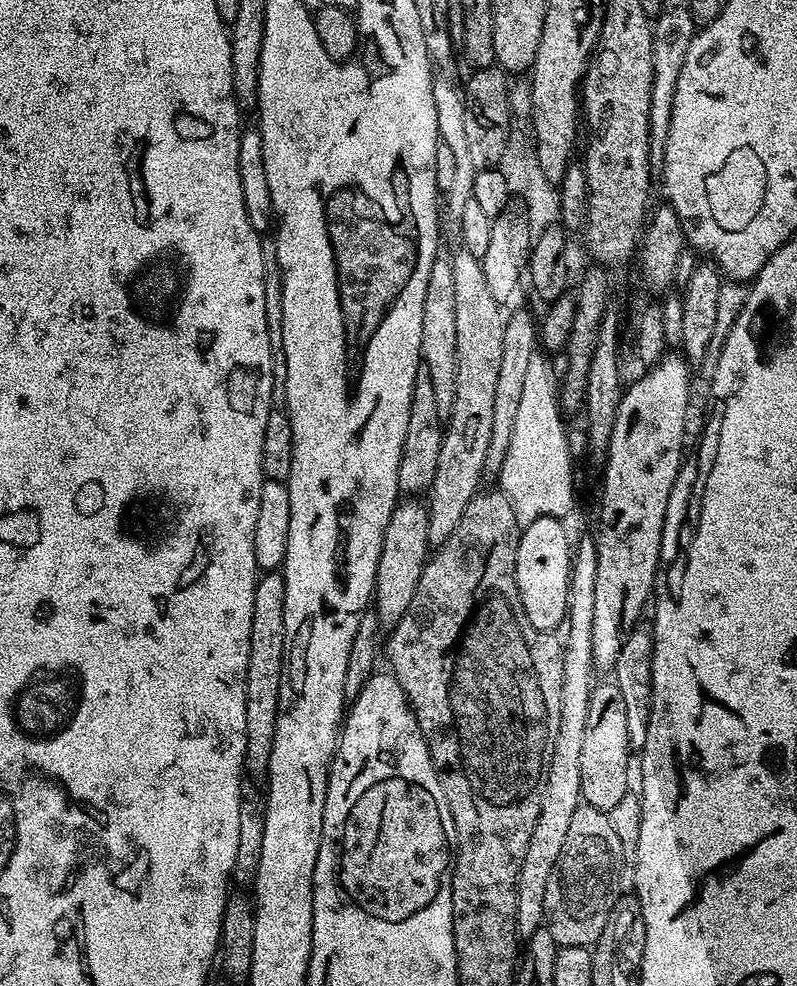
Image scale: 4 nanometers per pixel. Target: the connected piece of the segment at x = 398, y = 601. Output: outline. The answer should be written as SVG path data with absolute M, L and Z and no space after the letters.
M404 498L397 503L390 514L390 522L386 522L386 534L382 534L382 554L378 554L378 570L376 571L376 590L374 593L374 611L376 622L381 629L391 630L406 614L406 606L410 606L410 598L414 598L414 590L418 590L418 578L422 578L422 570L428 562L430 545L428 543L428 510L416 498Z

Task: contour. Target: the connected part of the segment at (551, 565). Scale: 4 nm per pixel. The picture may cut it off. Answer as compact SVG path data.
M547 516L546 518L538 518L538 522L530 522L523 525L520 533L520 545L518 546L518 554L516 555L516 585L518 586L518 594L522 602L522 610L526 610L526 618L530 622L530 626L534 626L534 630L542 630L543 632L555 633L556 627L565 623L568 615L568 579L570 578L570 570L572 569L572 548L570 540L568 544L568 532L564 529L565 521L555 516Z

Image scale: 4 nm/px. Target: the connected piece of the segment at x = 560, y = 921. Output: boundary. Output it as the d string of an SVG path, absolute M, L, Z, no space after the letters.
M581 803L578 810L574 810L574 818L570 822L570 830L566 830L566 843L562 846L562 854L558 854L558 862L554 862L554 870L550 870L550 882L546 882L546 906L544 907L544 924L550 930L554 942L561 948L566 946L578 946L588 948L596 943L597 938L602 934L603 927L606 926L607 919L610 918L611 908L615 906L617 897L621 895L620 871L626 867L622 842L618 842L618 837L614 835L614 829L610 827L608 813L602 810L594 810L594 806Z

